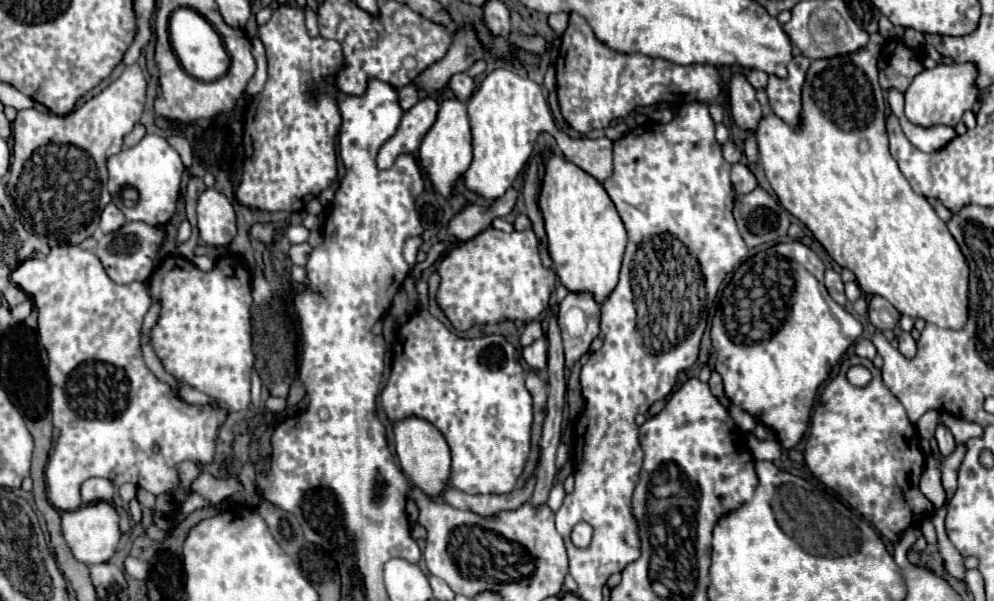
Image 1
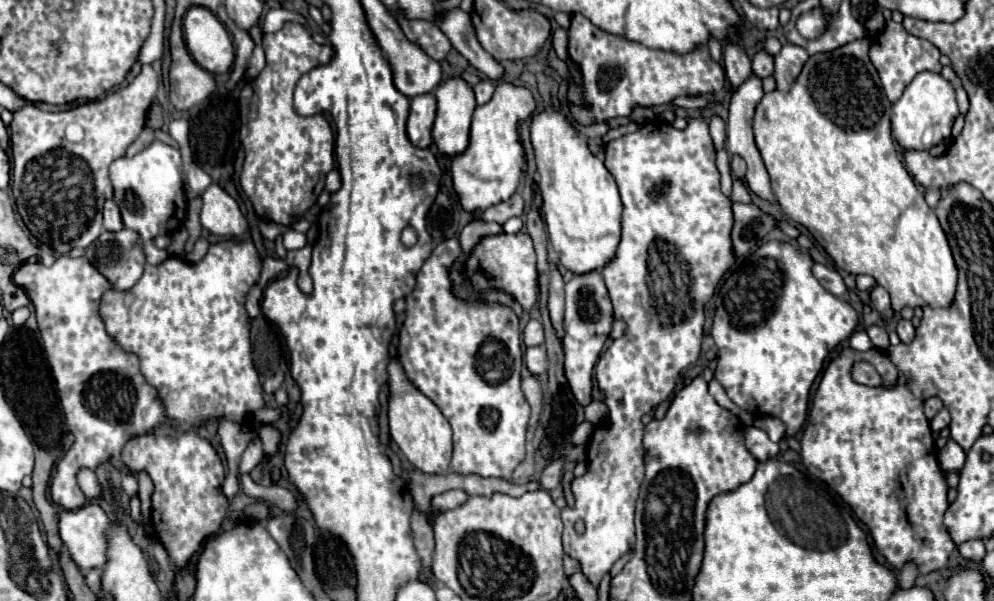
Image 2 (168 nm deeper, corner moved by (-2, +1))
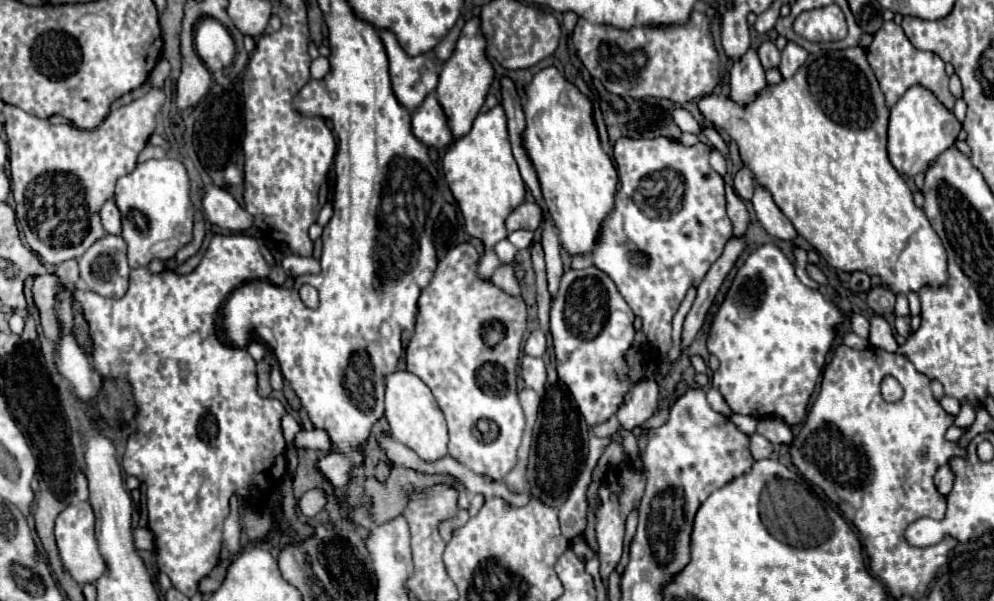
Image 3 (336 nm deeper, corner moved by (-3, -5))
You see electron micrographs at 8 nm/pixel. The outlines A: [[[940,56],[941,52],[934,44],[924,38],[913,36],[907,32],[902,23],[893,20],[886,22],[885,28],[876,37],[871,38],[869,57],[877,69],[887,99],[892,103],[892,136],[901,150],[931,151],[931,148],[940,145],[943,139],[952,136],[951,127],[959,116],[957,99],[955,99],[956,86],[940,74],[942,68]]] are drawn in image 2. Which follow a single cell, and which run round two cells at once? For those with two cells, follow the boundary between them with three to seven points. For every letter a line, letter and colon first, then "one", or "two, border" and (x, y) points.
A: two, border (939, 73), (930, 70), (921, 71), (892, 103)

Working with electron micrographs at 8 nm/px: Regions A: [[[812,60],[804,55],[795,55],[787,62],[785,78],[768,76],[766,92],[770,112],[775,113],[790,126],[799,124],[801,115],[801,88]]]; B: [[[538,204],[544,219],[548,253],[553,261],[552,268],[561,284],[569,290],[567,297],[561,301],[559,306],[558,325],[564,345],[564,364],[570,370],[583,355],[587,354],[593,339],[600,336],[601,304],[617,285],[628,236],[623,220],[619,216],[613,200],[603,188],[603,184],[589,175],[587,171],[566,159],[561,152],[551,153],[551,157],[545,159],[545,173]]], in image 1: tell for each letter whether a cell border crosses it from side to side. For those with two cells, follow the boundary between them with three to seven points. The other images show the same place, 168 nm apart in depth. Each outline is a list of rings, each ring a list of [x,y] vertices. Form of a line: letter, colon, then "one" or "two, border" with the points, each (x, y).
A: one
B: two, border (569, 291), (589, 291), (600, 304)

